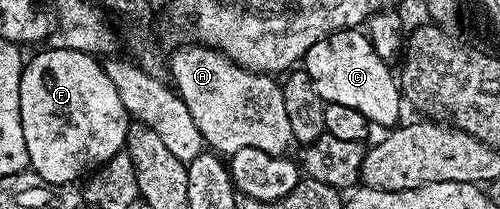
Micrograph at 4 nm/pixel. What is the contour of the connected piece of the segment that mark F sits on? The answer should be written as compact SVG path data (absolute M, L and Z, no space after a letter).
M45 47L30 61L28 58L21 70L19 115L23 123L23 139L27 143L29 169L46 185L68 185L76 182L76 177L84 178L90 171L104 165L125 149L125 137L131 124L123 99L119 99L119 91L115 91L115 83L107 79L104 64L94 54L52 47Z

